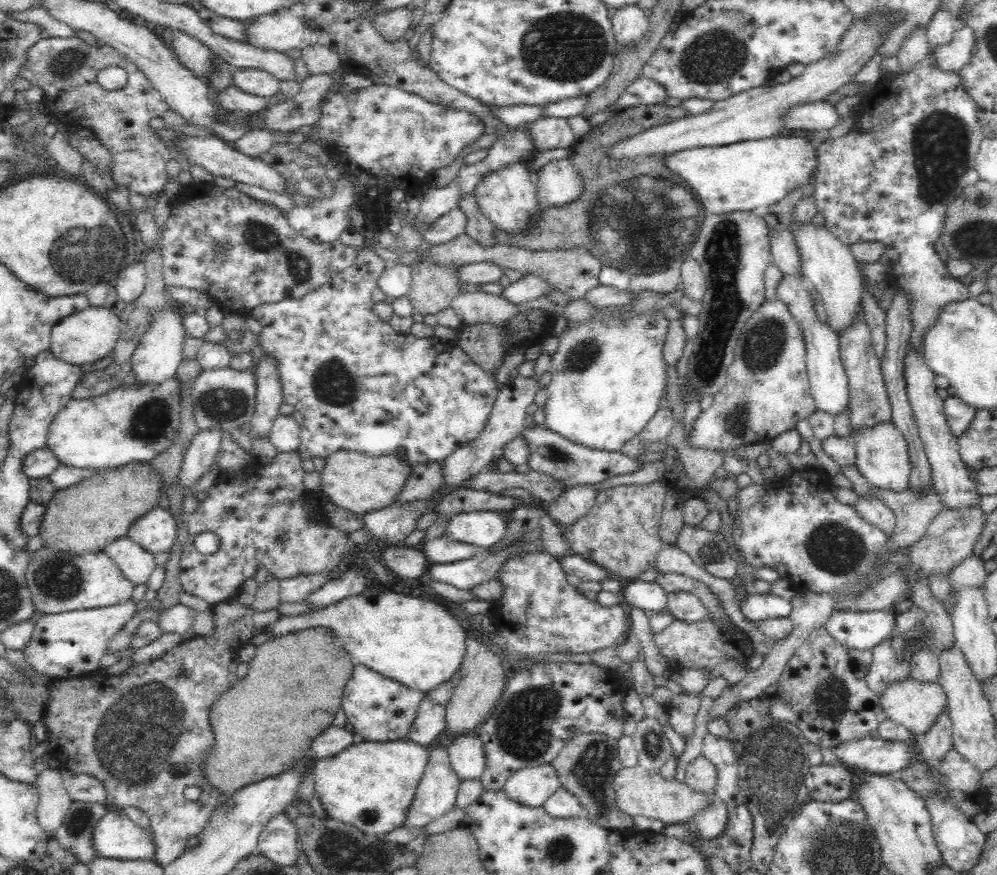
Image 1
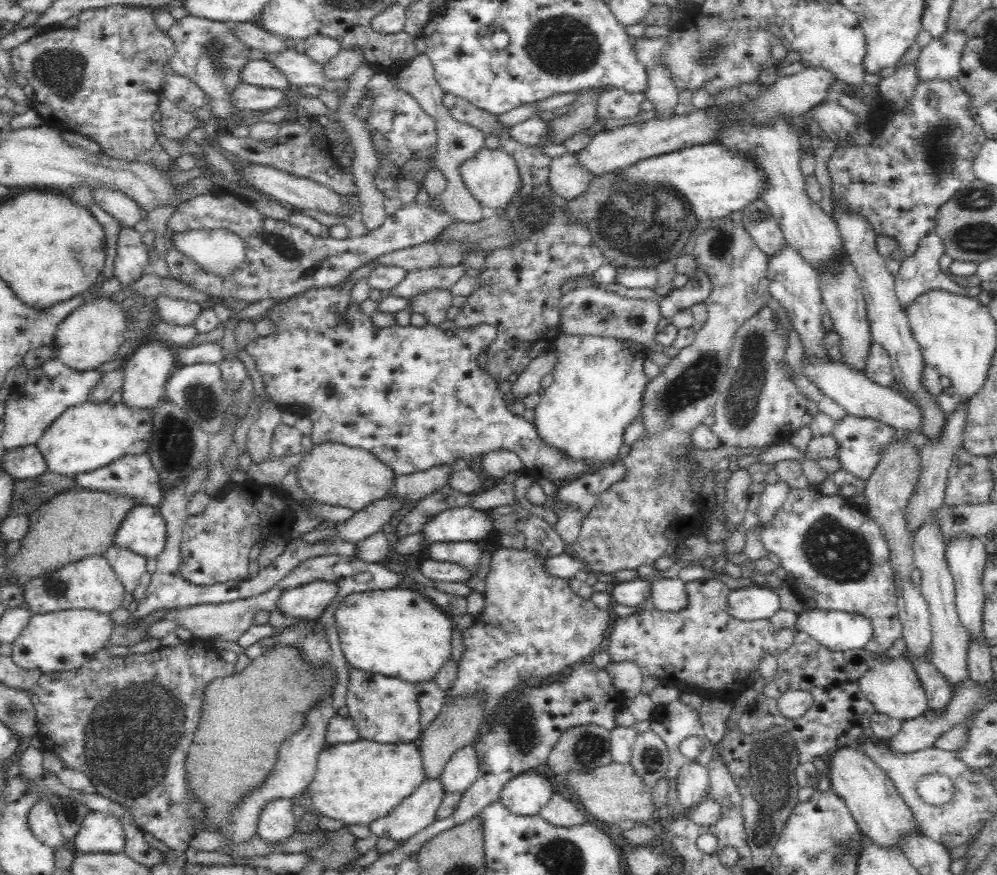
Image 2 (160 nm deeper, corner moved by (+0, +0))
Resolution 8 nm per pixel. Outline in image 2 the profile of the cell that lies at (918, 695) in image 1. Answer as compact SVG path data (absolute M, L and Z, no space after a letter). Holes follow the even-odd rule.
M903 657L878 659L868 666L868 670L858 680L860 692L874 705L877 712L904 722L920 716L929 708L924 687L918 680L912 663Z

